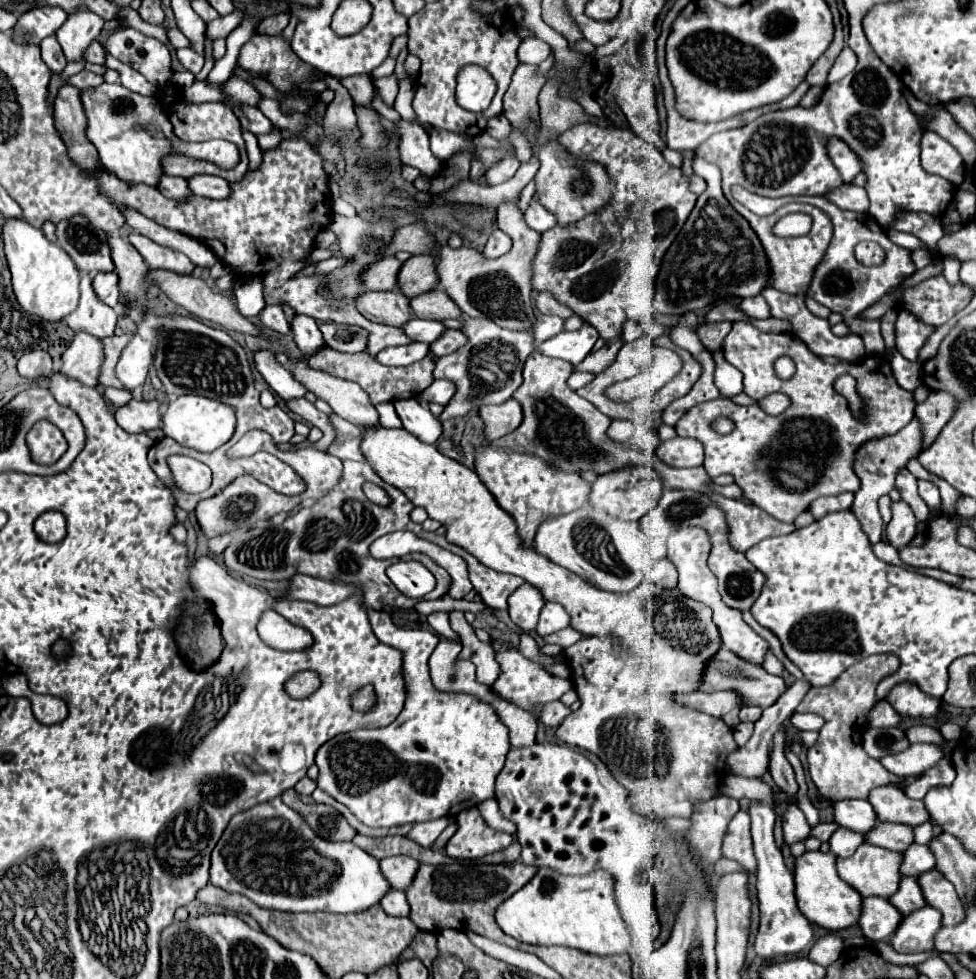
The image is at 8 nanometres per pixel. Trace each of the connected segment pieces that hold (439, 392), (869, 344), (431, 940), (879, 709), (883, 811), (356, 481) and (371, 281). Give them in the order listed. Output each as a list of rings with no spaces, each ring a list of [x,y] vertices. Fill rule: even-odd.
[[[435,381],[433,385],[429,385],[425,389],[425,393],[421,393],[417,397],[417,401],[423,405],[423,407],[429,407],[431,403],[439,403],[439,405],[445,405],[451,395],[455,393],[455,385],[451,381]]]
[[[785,197],[785,203],[809,203],[819,207],[821,211],[825,211],[831,217],[833,223],[833,239],[827,247],[825,257],[821,259],[821,263],[817,265],[817,271],[813,273],[811,285],[805,291],[805,297],[815,299],[817,303],[829,307],[833,313],[841,313],[845,317],[845,321],[849,323],[849,327],[863,337],[865,341],[865,349],[867,355],[881,355],[885,351],[885,343],[883,337],[879,333],[879,321],[861,321],[857,319],[857,315],[867,309],[869,305],[873,305],[875,301],[879,301],[891,287],[899,285],[903,279],[907,279],[909,275],[915,273],[915,265],[909,257],[909,251],[891,243],[885,229],[879,227],[879,223],[875,223],[873,219],[869,219],[867,213],[855,213],[855,211],[843,211],[839,207],[835,207],[833,203],[829,203],[825,197]],[[861,241],[875,241],[885,249],[885,261],[881,265],[875,267],[865,267],[855,259],[855,245],[859,245]]]
[[[419,931],[413,937],[413,943],[399,955],[399,959],[403,959],[403,957],[435,957],[435,955],[437,955],[435,933]]]
[[[877,701],[873,711],[869,713],[869,725],[871,727],[899,727],[901,715],[893,711],[893,707],[885,701]]]
[[[895,785],[875,787],[869,793],[869,803],[873,803],[879,821],[903,823],[909,827],[917,827],[929,821],[929,811],[925,809],[923,801],[907,797],[905,791]]]
[[[347,461],[347,463],[343,463],[343,475],[341,475],[337,487],[333,487],[325,497],[321,497],[313,507],[299,509],[299,513],[289,515],[283,523],[269,525],[269,527],[257,527],[257,529],[249,529],[249,531],[241,533],[241,537],[237,537],[233,541],[233,545],[229,545],[223,551],[223,561],[229,569],[233,569],[241,575],[255,577],[255,579],[281,581],[281,579],[291,579],[297,573],[303,573],[303,575],[319,577],[319,579],[327,579],[327,581],[359,583],[363,589],[366,607],[383,609],[385,605],[391,605],[391,607],[411,609],[419,603],[419,599],[409,599],[401,591],[397,591],[397,587],[385,575],[385,569],[391,565],[391,561],[389,559],[379,561],[379,559],[371,557],[369,545],[375,539],[379,539],[381,535],[391,533],[391,531],[413,531],[415,535],[419,535],[427,541],[443,541],[445,549],[463,557],[467,561],[471,583],[475,585],[475,591],[481,595],[483,603],[487,603],[493,609],[507,609],[509,595],[513,591],[517,591],[517,587],[521,587],[521,583],[525,583],[525,581],[517,579],[517,575],[497,573],[497,571],[485,567],[477,557],[473,557],[465,549],[449,543],[443,535],[423,531],[421,525],[417,525],[409,519],[411,509],[413,509],[413,505],[407,501],[407,497],[401,491],[397,491],[395,487],[381,481],[375,475],[375,471],[369,467],[367,461]],[[367,481],[379,485],[389,495],[391,503],[387,507],[377,505],[365,497],[363,483],[367,483]]]
[[[383,257],[373,261],[365,271],[361,271],[359,281],[365,289],[373,291],[393,291],[397,289],[397,271],[401,267],[401,261],[395,257]]]

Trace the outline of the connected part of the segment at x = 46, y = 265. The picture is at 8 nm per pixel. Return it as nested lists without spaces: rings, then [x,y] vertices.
[[[7,219],[3,227],[3,239],[11,271],[13,295],[19,307],[27,315],[37,315],[47,323],[59,323],[61,319],[65,319],[65,315],[73,313],[79,303],[81,273],[77,271],[69,255],[61,247],[49,243],[41,229],[35,229],[23,219]]]

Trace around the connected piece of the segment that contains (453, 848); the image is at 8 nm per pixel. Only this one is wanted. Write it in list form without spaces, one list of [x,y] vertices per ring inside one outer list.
[[[477,807],[465,809],[457,815],[457,833],[449,839],[445,851],[453,859],[479,859],[511,845],[513,837],[491,829]]]

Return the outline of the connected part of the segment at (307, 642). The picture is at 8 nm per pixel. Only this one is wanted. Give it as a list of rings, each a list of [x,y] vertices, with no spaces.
[[[267,611],[263,613],[265,617],[261,617],[257,631],[259,637],[275,647],[275,649],[283,649],[283,651],[301,651],[301,649],[309,649],[313,645],[311,634],[304,628],[289,624],[282,616],[277,615],[275,611]]]

